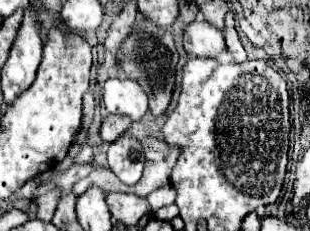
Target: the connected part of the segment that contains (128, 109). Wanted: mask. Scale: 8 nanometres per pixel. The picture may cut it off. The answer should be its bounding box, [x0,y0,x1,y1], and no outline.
[103,79,147,121]

